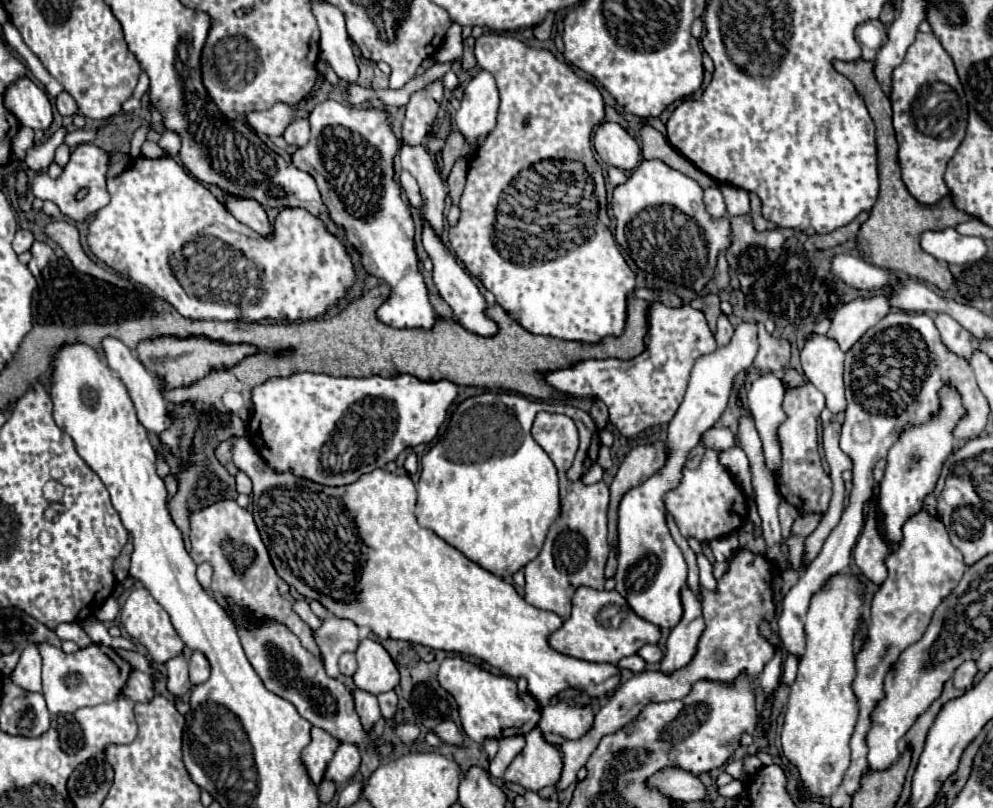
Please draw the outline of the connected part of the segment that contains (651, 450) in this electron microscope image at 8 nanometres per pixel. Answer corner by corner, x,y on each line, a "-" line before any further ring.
657,443
657,445
647,445
647,447
635,447
625,461
621,463
613,483
611,483
611,503
609,503
609,545
611,545
611,553
609,553
609,561
607,561
607,577
615,575
615,567
617,567
617,507
621,497
625,495
625,491
637,487
643,483
643,479
647,479
649,475
653,475
655,471
659,471
663,467
665,461
665,445

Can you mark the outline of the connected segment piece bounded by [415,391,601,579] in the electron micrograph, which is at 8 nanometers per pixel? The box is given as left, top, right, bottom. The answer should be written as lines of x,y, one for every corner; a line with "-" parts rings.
501,391
499,395
483,393
459,403
445,435
429,449
427,455
421,457
421,477
417,483
417,507
415,507
419,525
433,529
441,539
459,549
465,557
469,557
471,561
475,561
477,565
481,565
483,569
491,571
501,579
511,577
515,571
519,571
539,555
547,529
559,515
557,469
549,459
549,455
531,437
531,425
539,411
564,414
575,421
581,437
581,447
577,451
571,469
567,471
567,477
581,479
583,471
587,471
589,465
597,461
597,453
601,447
599,429
597,433
591,429
595,427
591,415
573,405
529,401
519,393
507,393
507,391

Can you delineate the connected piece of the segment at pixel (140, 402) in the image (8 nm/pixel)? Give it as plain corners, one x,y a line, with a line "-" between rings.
105,337
105,339
101,341
101,347
103,347
103,353
105,353
105,359
107,359
109,369
115,371
115,373
119,375
119,379
125,383
125,387
129,389
129,395
131,395
131,399
133,399
133,403
135,403
137,417
139,417
141,425
143,425
147,431
153,431
153,433
161,433
163,429
167,429
169,423
171,423
171,419
169,419
169,415
167,415
167,413
169,413
169,411
167,411
169,405
167,405
167,401
163,399
163,395
161,395
161,389
159,389
157,379
137,361
135,353
133,353
129,347
125,347
119,339

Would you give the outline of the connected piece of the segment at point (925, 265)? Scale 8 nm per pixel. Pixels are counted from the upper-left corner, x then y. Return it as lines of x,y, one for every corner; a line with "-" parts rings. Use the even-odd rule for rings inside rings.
855,59
855,61
833,61
833,67
845,75
847,79
851,79
859,91
859,95
863,97
871,119
875,123
877,129
877,151
879,151
879,181
881,181
881,189
879,189
879,199
873,205
869,219
861,225
859,233
857,233
857,241
859,241
859,251
863,251
863,259
885,267
885,269
893,269
893,271
903,271
909,277
917,277
923,281
929,281
933,285
937,285
941,291
947,291
953,283
953,275
949,273
947,265
933,259
933,255
921,251
919,247
919,235
927,229
947,229
947,227
955,227
957,223
963,221
971,221
975,217
967,215
965,211
955,209
955,203
951,197
941,199
937,205
929,207
929,205
921,205
917,203
917,199
913,199
913,195
909,195
907,187
901,181
901,169
899,169
899,161
897,161
897,141
895,141
895,131
891,125
891,103
887,99
887,95
881,91
881,83
877,83
877,77
873,75
873,61
865,61
865,59

